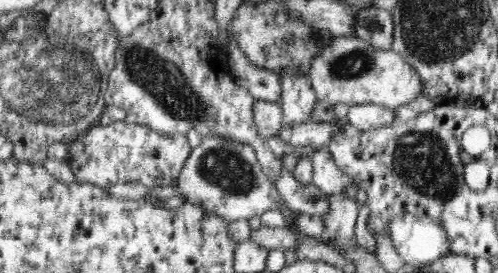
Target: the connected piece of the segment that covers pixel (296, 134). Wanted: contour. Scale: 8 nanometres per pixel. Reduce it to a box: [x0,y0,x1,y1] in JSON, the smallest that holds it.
[278,121,338,147]

